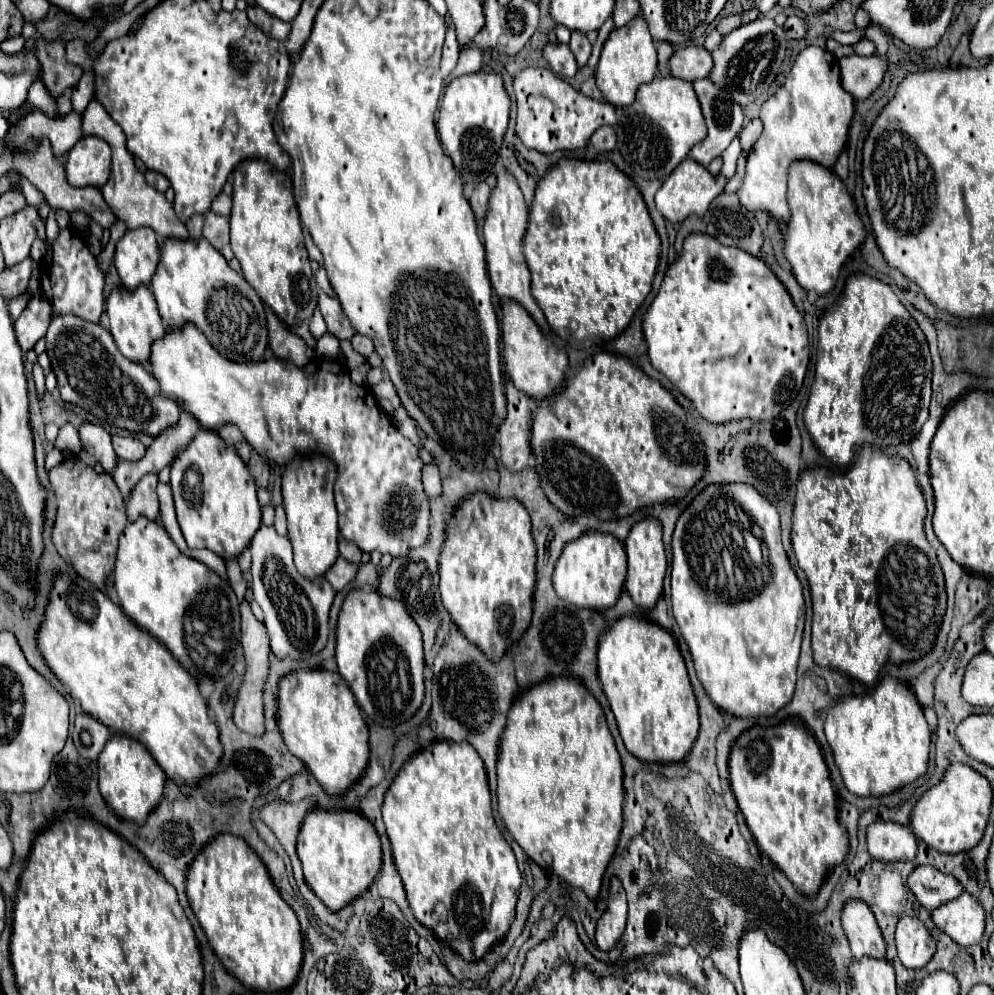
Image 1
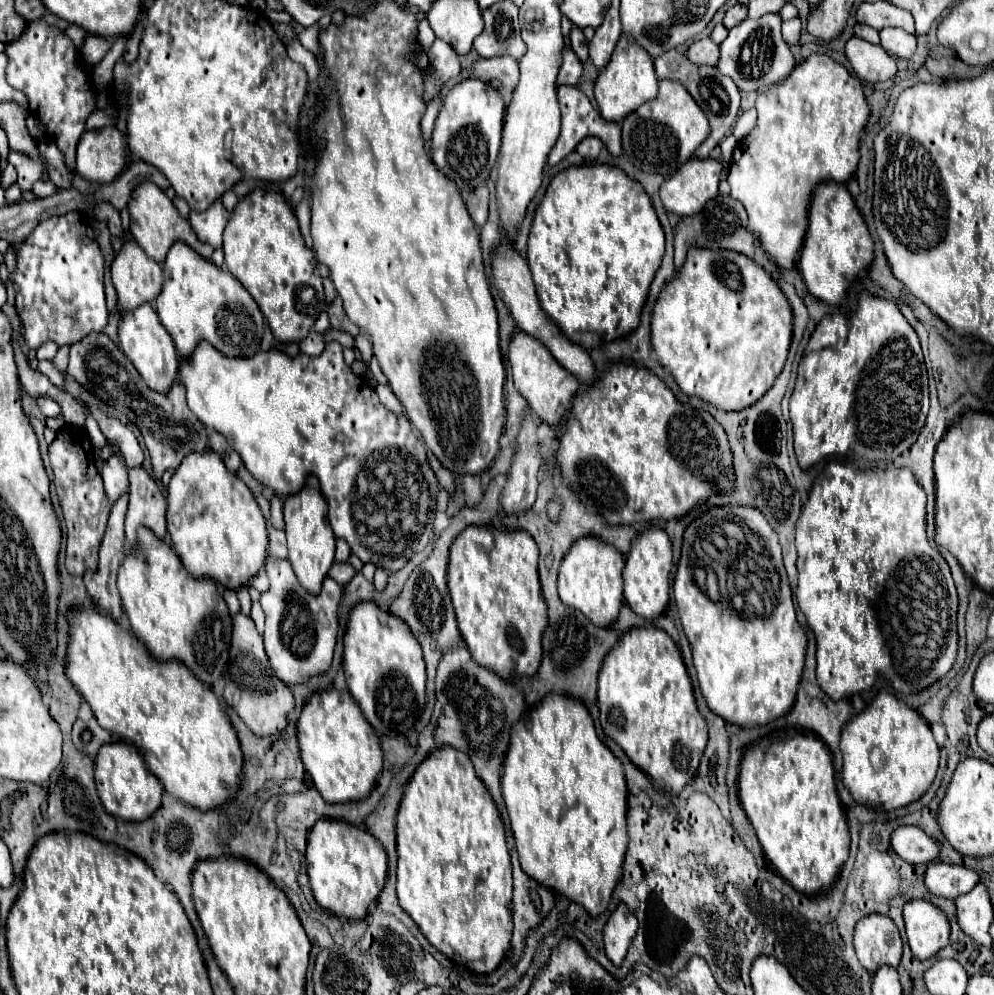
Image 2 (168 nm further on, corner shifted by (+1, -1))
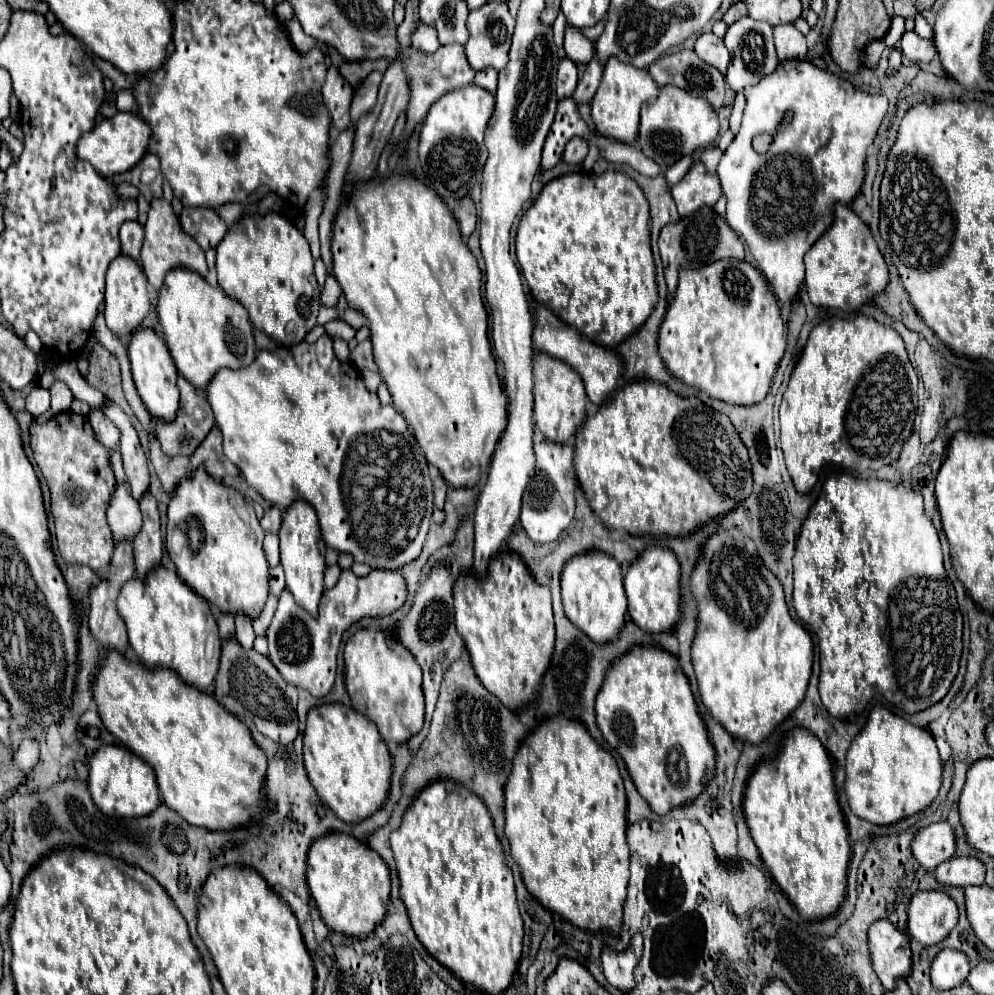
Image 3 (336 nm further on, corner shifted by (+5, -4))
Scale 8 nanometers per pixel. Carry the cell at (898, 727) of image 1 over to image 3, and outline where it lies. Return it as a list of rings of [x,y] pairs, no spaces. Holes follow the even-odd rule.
[[[876,706],[870,712],[868,724],[850,744],[846,754],[846,792],[852,812],[858,818],[868,820],[870,824],[878,826],[896,824],[898,820],[928,808],[938,796],[940,786],[942,786],[942,760],[938,756],[938,748],[932,734],[926,728],[918,728],[908,720],[892,714],[890,710]]]

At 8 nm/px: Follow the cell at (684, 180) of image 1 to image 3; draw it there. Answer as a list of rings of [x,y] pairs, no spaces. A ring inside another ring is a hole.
[[[694,162],[686,176],[676,186],[672,186],[672,196],[680,216],[688,216],[702,206],[712,208],[722,196],[722,186],[718,182],[718,176],[708,174],[702,162]]]

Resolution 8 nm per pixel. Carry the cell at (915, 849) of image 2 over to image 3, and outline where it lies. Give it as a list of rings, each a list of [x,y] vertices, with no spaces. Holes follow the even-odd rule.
[[[936,822],[922,828],[912,840],[912,854],[926,870],[936,870],[944,860],[956,854],[954,828],[948,822]]]

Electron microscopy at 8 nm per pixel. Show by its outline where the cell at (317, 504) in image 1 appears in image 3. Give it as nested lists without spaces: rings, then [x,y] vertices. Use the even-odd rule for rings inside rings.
[[[296,500],[284,514],[284,522],[280,530],[280,554],[282,554],[282,568],[286,574],[286,588],[310,616],[318,614],[318,602],[324,592],[324,582],[322,582],[326,568],[324,552],[326,552],[326,544],[322,542],[314,508],[304,500]]]

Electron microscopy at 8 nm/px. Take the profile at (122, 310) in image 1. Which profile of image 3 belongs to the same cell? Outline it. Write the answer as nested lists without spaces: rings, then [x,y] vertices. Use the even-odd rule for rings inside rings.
[[[150,328],[138,330],[128,344],[128,356],[130,356],[134,384],[146,410],[150,412],[152,418],[162,418],[166,422],[172,422],[174,414],[178,412],[178,386],[176,386],[178,370],[174,366],[170,350],[166,348],[166,342]]]

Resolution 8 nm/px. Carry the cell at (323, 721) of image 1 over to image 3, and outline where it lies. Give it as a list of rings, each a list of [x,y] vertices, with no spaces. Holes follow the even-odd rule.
[[[320,704],[310,710],[304,732],[304,766],[318,796],[344,822],[360,822],[372,816],[378,808],[382,808],[390,790],[392,758],[386,742],[380,738],[378,728],[374,726],[374,722],[370,722],[370,718],[344,704]]]

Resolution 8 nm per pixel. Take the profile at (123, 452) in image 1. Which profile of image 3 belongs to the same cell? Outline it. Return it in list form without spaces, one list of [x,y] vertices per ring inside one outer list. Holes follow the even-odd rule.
[[[108,402],[104,406],[104,414],[108,420],[120,430],[120,454],[124,460],[124,472],[128,476],[128,484],[132,488],[132,496],[140,500],[144,492],[148,492],[150,486],[150,472],[148,472],[148,460],[140,446],[138,434],[128,420],[128,416],[122,412],[122,408],[114,402]]]

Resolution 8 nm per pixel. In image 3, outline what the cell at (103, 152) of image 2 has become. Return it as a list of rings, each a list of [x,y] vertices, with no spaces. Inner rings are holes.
[[[116,112],[110,118],[102,118],[94,126],[94,130],[86,132],[78,140],[78,156],[90,162],[102,176],[112,178],[116,174],[134,168],[146,154],[148,142],[150,142],[150,128],[146,126],[146,122],[142,122],[142,118],[138,118],[134,112]]]

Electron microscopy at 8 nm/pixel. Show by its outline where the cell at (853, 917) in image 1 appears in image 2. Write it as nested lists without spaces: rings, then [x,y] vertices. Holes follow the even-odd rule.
[[[880,913],[862,917],[854,927],[854,949],[858,961],[870,973],[878,971],[882,965],[898,967],[902,957],[902,941],[894,921]]]

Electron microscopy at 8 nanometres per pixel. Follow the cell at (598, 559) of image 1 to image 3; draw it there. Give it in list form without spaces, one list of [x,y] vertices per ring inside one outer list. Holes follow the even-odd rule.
[[[584,552],[584,554],[568,560],[562,570],[562,602],[564,602],[564,612],[566,612],[568,620],[578,630],[582,630],[590,640],[594,640],[598,644],[614,642],[626,622],[626,594],[624,594],[624,586],[622,586],[620,562],[604,552]]]

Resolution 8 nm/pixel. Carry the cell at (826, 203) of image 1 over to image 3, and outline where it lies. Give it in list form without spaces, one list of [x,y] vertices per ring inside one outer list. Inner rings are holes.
[[[836,206],[834,224],[806,254],[806,290],[812,304],[854,312],[888,286],[888,266],[870,228],[850,206]]]

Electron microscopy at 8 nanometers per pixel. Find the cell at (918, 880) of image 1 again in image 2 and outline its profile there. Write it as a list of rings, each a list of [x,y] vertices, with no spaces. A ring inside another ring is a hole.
[[[930,863],[924,875],[924,885],[932,895],[956,899],[978,883],[978,875],[972,869],[962,865],[948,865],[948,863]]]

